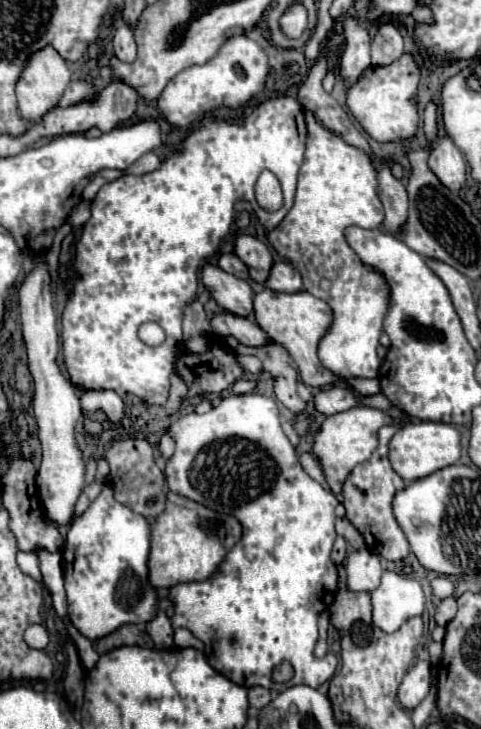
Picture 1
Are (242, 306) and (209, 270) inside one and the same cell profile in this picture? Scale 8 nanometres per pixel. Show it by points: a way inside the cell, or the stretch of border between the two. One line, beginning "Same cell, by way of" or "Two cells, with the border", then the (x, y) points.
Same cell, by way of (236, 306)

